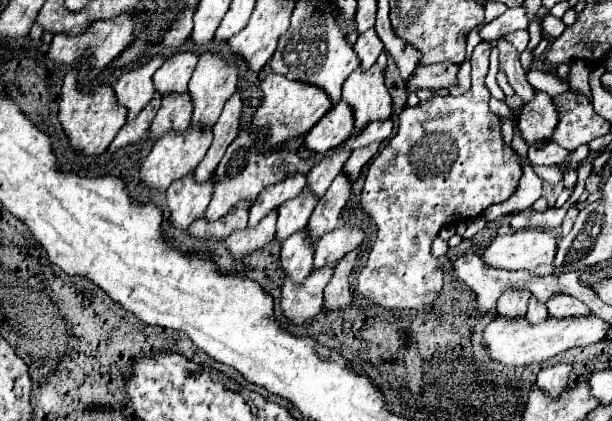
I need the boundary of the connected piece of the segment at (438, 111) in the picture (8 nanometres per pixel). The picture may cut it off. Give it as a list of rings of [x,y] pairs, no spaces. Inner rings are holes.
[[[480,42],[470,58],[472,86],[462,96],[434,96],[414,108],[404,108],[398,116],[398,132],[384,150],[370,162],[366,182],[360,196],[360,206],[376,224],[376,242],[368,252],[368,262],[362,268],[356,284],[356,294],[376,306],[388,310],[426,308],[443,287],[443,269],[430,254],[432,240],[438,232],[461,220],[479,217],[484,208],[510,198],[522,176],[522,166],[512,148],[508,148],[500,134],[500,120],[488,110],[490,92],[484,84],[488,72],[490,44]]]

